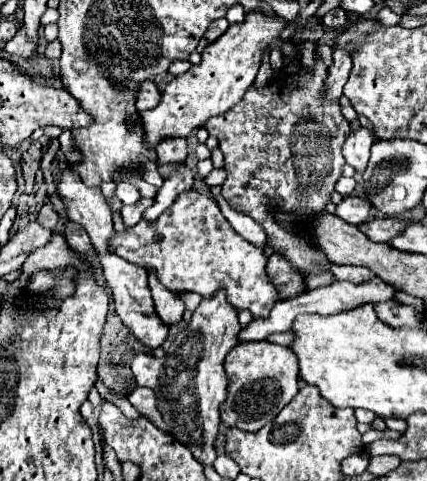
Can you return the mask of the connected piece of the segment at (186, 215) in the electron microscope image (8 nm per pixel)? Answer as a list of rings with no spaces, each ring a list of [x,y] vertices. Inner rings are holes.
[[[193,189],[181,193],[157,221],[149,223],[141,219],[135,227],[115,233],[111,249],[147,271],[155,269],[159,281],[173,293],[195,291],[201,297],[211,297],[223,287],[229,303],[237,309],[249,309],[253,317],[267,317],[273,303],[279,301],[275,285],[265,275],[267,259],[263,257],[263,249],[245,241],[229,225],[213,197]]]

